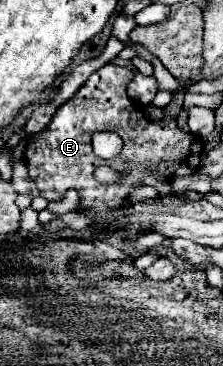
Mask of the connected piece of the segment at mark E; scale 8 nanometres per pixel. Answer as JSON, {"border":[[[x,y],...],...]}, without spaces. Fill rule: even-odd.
{"border":[[[106,64],[96,70],[76,96],[58,108],[46,132],[36,136],[25,151],[28,174],[48,202],[62,200],[64,194],[74,188],[80,194],[78,210],[86,212],[92,222],[98,218],[110,218],[106,224],[100,224],[108,232],[114,232],[122,224],[122,216],[118,216],[116,210],[130,204],[132,190],[140,188],[146,176],[152,174],[170,180],[190,176],[200,168],[200,156],[204,150],[202,140],[192,132],[180,130],[174,118],[168,118],[162,124],[152,124],[146,120],[142,108],[136,108],[136,104],[126,94],[130,80],[132,70],[120,68],[116,64]],[[94,132],[116,132],[124,140],[122,152],[112,160],[98,158],[92,152]],[[100,164],[124,172],[124,180],[120,184],[98,184],[94,178],[94,168]]]}

